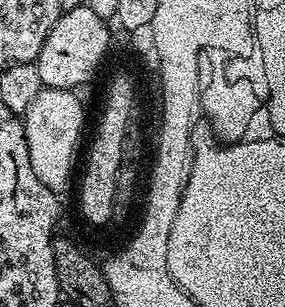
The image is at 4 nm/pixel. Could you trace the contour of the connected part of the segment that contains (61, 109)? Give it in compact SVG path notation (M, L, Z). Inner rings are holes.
M41 86L40 92L30 101L22 116L26 145L30 151L30 165L38 181L42 181L46 189L57 193L63 193L71 183L73 186L78 156L82 151L82 140L86 135L84 107L76 95L79 94L75 90Z

